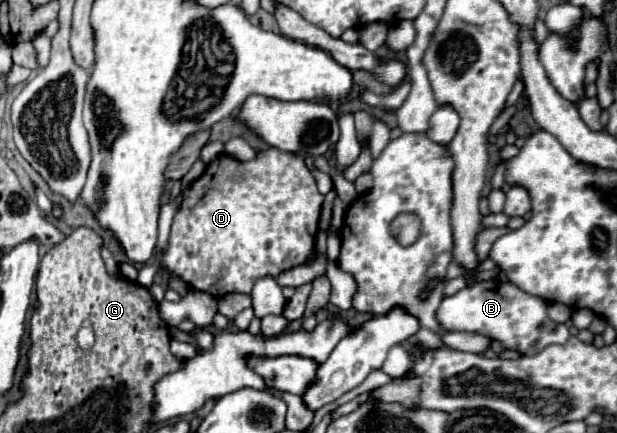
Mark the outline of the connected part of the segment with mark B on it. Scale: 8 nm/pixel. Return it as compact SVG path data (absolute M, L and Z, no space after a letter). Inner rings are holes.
M498 280L472 284L452 296L444 296L436 310L436 320L448 332L458 330L486 334L502 342L508 350L518 350L526 356L538 354L550 344L564 344L570 338L566 324L558 324L548 318L546 302L542 298L526 294L510 282Z

